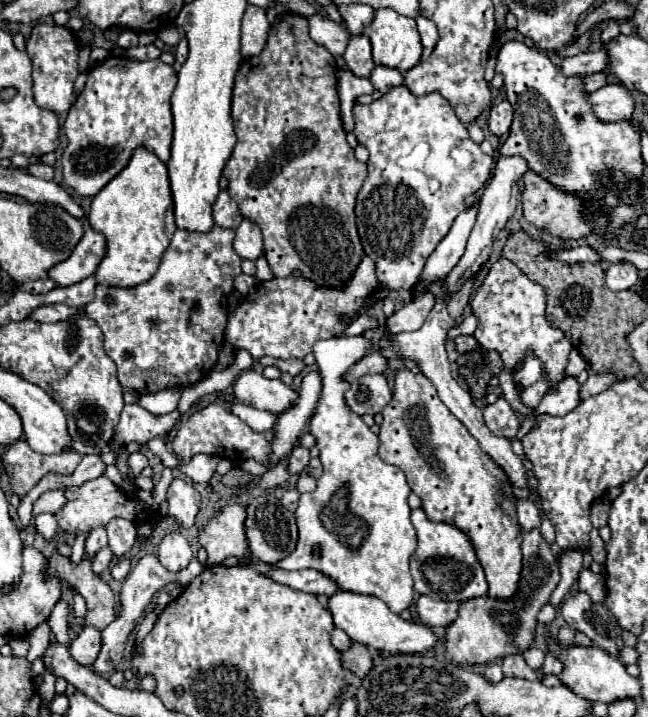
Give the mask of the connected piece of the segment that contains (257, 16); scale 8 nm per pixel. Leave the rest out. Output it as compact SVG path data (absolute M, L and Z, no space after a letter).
M249 6L241 24L241 54L245 58L257 56L267 44L269 20L261 8Z

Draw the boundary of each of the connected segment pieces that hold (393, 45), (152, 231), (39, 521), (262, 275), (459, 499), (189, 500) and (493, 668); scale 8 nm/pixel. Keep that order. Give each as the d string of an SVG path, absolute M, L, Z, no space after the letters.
M381 8L371 22L369 40L373 44L373 60L379 66L407 72L421 58L421 38L413 18Z
M135 148L127 166L95 194L87 220L107 238L107 254L95 272L101 284L131 288L149 280L177 230L167 166L147 148Z
M39 514L39 516L35 518L35 524L37 532L40 533L47 542L51 542L51 540L55 540L55 538L57 538L59 524L57 524L57 520L55 520L55 516L53 516L53 514Z
M259 256L257 260L255 260L255 264L257 264L257 280L271 280L273 278L273 272L271 272L271 268L269 268L269 264L267 264L267 258L265 256Z
M407 368L397 372L393 380L393 398L381 414L383 422L379 430L379 458L387 464L399 466L405 472L411 490L421 498L423 510L431 522L445 522L467 534L485 570L489 596L511 600L517 594L517 584L521 578L521 528L517 524L517 498L513 494L513 484L503 468L479 448L477 440L439 400L435 386L423 374L413 374Z
M173 478L167 490L169 516L175 518L183 528L191 528L195 524L195 516L199 512L199 492L185 480Z
M491 662L485 666L485 680L489 680L491 684L497 684L503 680L503 672L501 672L501 662Z

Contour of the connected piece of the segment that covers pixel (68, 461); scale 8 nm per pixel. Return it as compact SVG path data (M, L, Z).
M17 440L3 452L1 462L9 476L11 492L23 498L43 478L43 474L73 474L79 464L79 454L71 450L67 454L41 456L33 452L25 440Z

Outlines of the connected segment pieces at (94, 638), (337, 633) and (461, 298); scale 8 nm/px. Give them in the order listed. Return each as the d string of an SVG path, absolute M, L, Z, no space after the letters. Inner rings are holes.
M85 626L69 646L71 656L83 666L91 666L97 660L99 650L101 650L101 632L93 626Z
M333 630L333 634L331 634L331 642L333 642L333 646L337 648L337 650L341 650L341 652L345 652L347 648L351 648L351 638L345 634L345 632L341 632L341 630Z
M467 280L467 282L461 286L461 290L459 290L457 294L453 294L453 298L447 302L447 310L449 310L449 314L451 314L453 320L457 320L457 318L463 314L463 310L467 308L467 304L469 304L469 294L471 294L471 286L473 286L473 282Z

